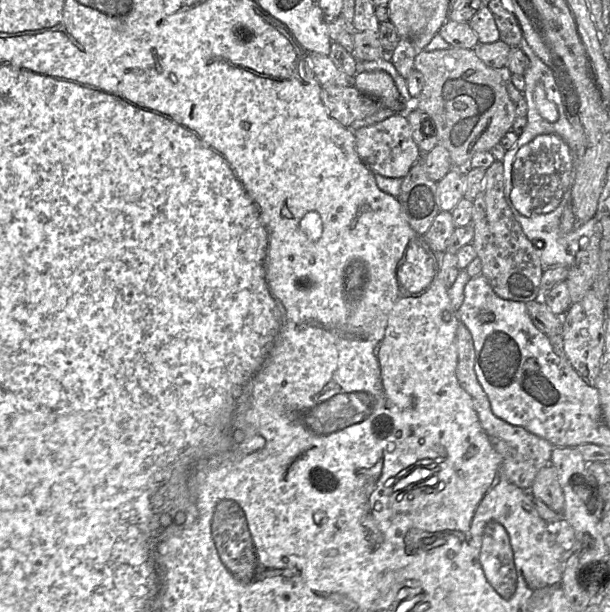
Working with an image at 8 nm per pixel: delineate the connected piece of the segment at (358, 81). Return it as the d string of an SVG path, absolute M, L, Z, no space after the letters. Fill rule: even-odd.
M385 71L357 72L352 85L361 93L377 99L384 108L395 112L408 110L393 79Z

